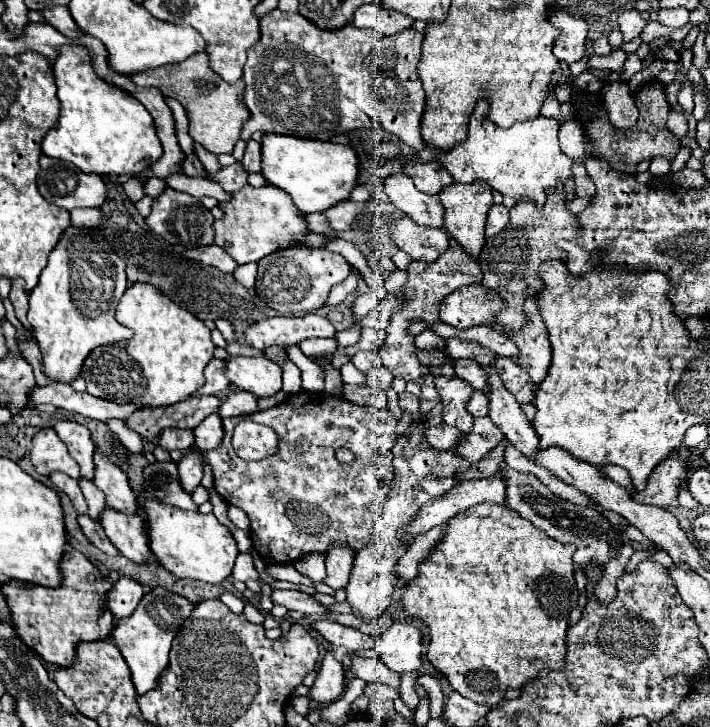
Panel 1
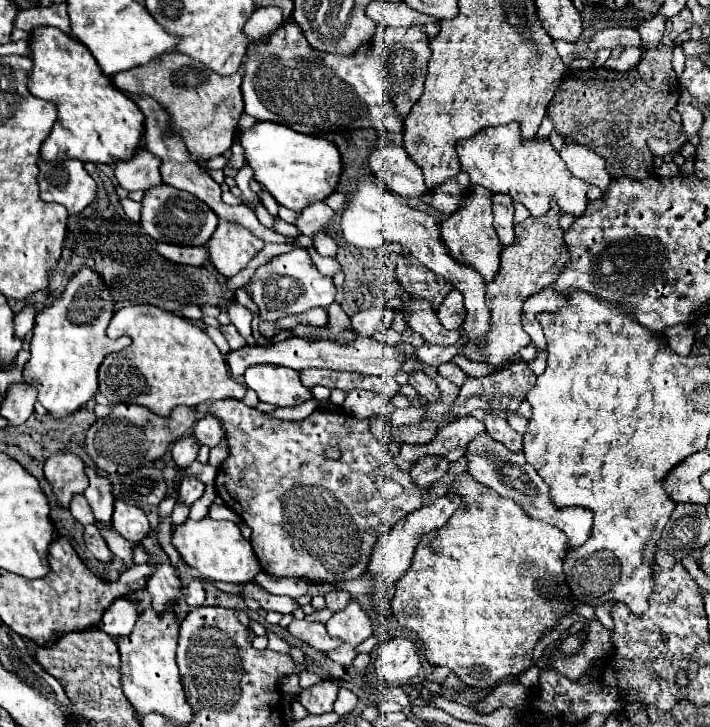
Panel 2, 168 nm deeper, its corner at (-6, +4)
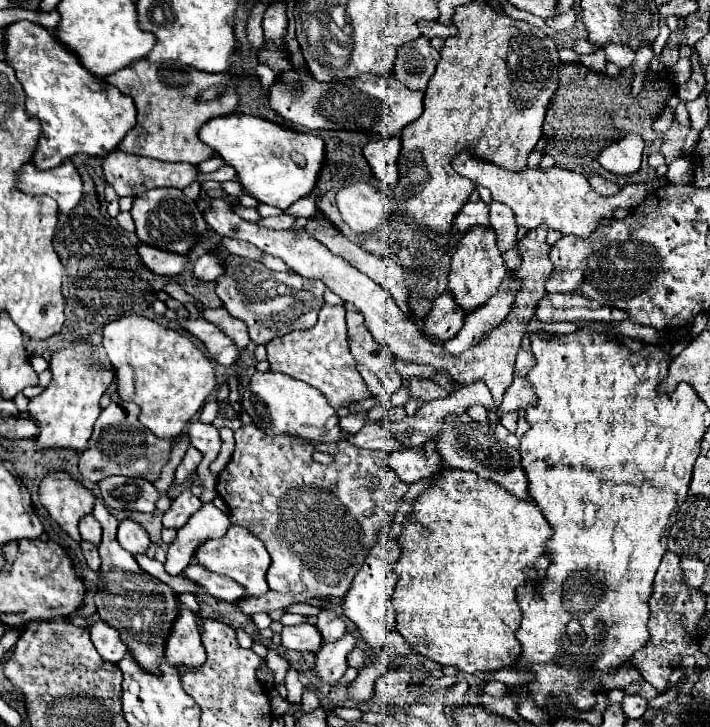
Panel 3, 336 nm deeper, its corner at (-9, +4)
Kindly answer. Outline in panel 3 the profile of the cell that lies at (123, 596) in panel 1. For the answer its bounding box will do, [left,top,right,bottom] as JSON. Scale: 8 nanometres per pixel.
[89,620,127,664]

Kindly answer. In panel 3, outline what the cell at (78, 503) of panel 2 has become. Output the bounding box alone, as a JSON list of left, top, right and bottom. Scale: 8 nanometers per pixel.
[79,514,101,546]

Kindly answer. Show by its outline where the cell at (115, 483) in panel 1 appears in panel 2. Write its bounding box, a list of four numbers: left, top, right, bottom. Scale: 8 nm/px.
[112,500,150,544]

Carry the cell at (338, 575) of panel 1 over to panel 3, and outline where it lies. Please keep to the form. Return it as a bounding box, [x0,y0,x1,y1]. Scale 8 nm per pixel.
[317,610,347,642]

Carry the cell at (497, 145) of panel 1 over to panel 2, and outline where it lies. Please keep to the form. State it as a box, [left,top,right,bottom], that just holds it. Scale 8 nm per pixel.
[456,122,588,218]

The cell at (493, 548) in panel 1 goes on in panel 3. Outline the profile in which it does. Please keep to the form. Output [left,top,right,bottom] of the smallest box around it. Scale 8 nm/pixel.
[393,468,551,674]

